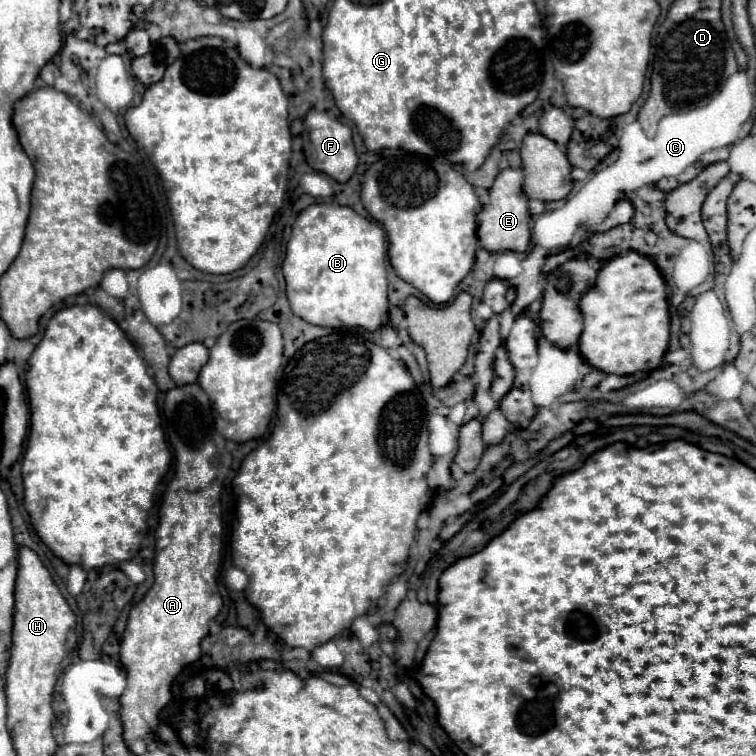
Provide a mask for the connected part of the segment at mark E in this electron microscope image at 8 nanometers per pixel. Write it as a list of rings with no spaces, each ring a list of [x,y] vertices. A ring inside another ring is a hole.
[[[521,169],[501,171],[493,187],[489,189],[489,197],[491,197],[489,203],[477,215],[479,245],[491,253],[497,253],[497,251],[525,253],[531,243],[531,231],[529,231],[531,213],[527,209],[527,197],[523,193],[523,171]]]

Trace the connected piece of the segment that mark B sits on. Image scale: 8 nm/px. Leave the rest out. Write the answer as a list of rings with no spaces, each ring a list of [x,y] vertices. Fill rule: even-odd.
[[[309,205],[293,223],[283,275],[291,311],[327,329],[363,327],[375,331],[387,315],[387,239],[381,225],[359,217],[351,207]]]

